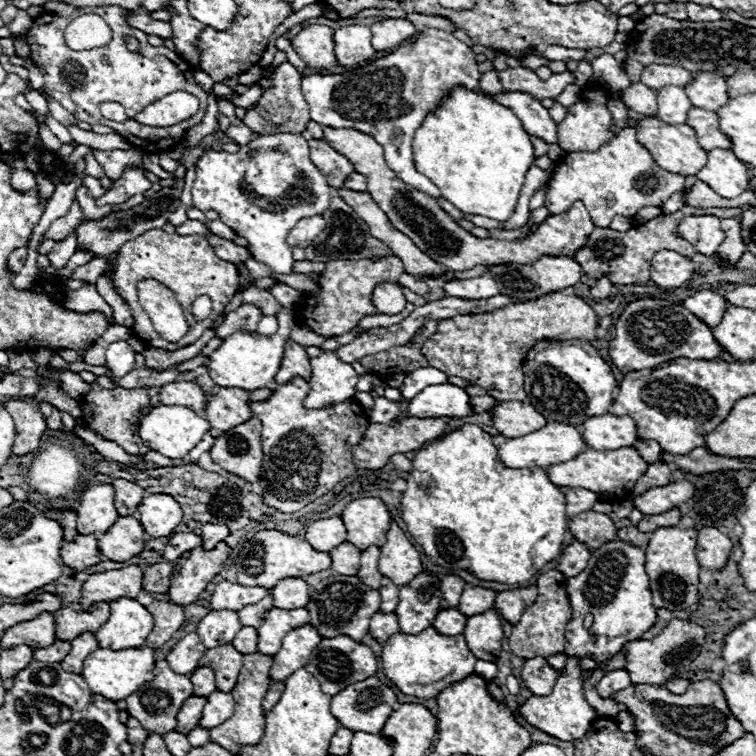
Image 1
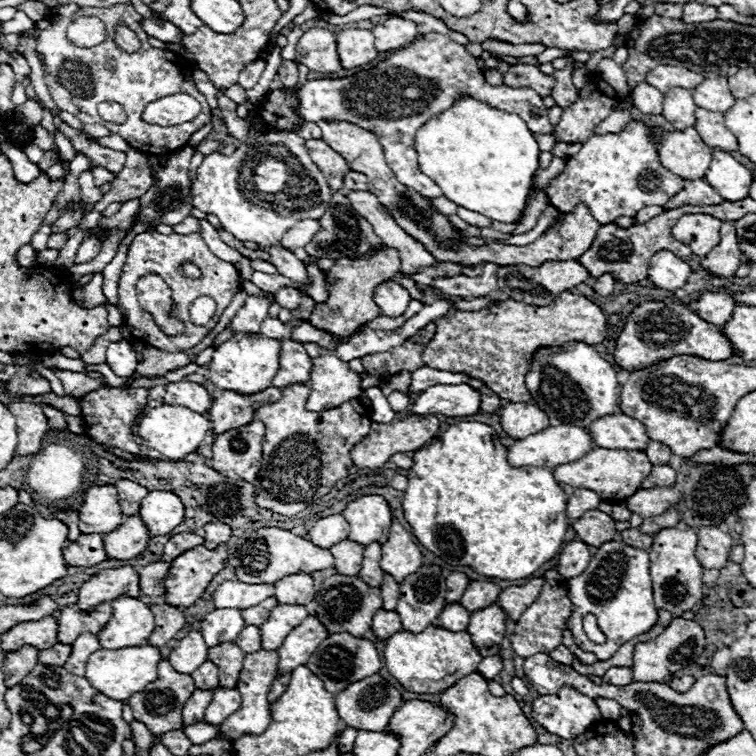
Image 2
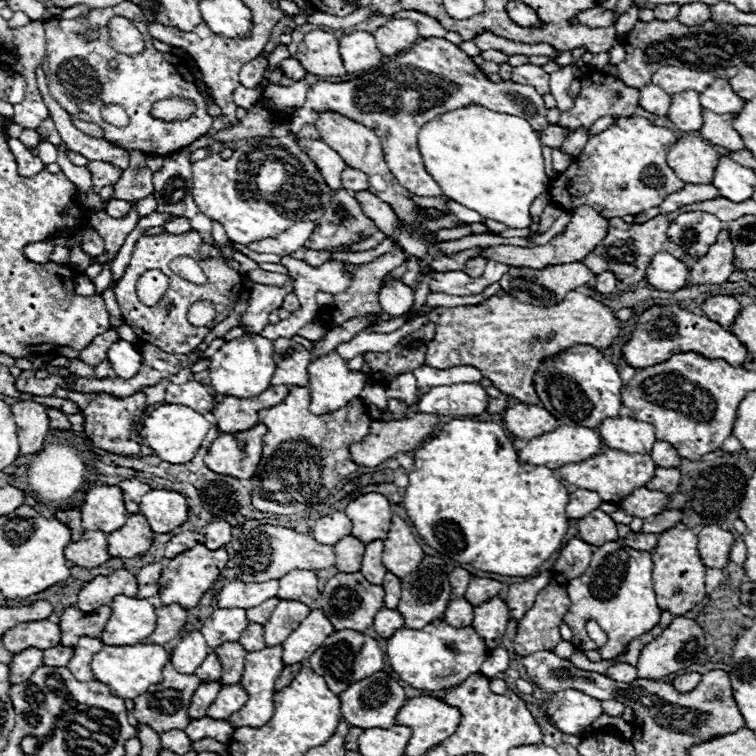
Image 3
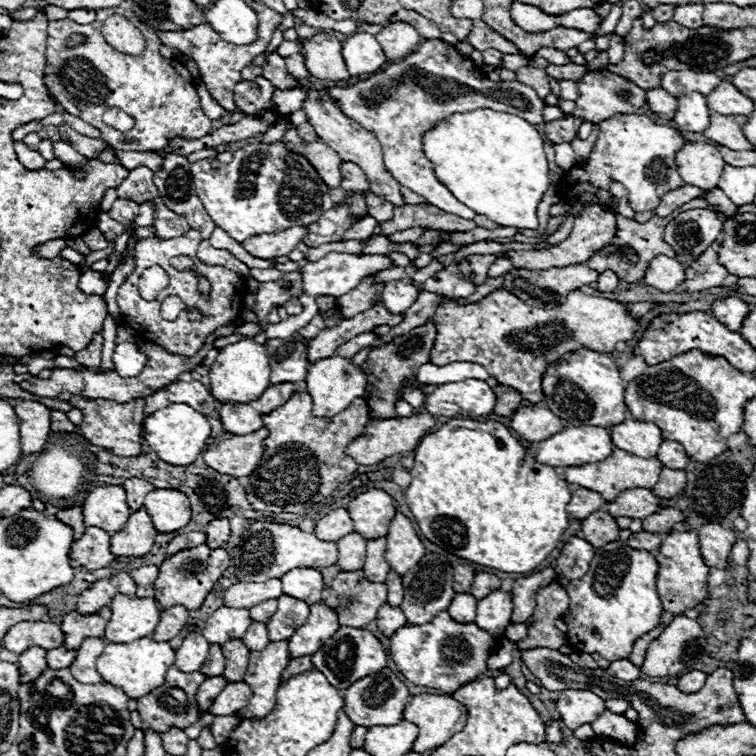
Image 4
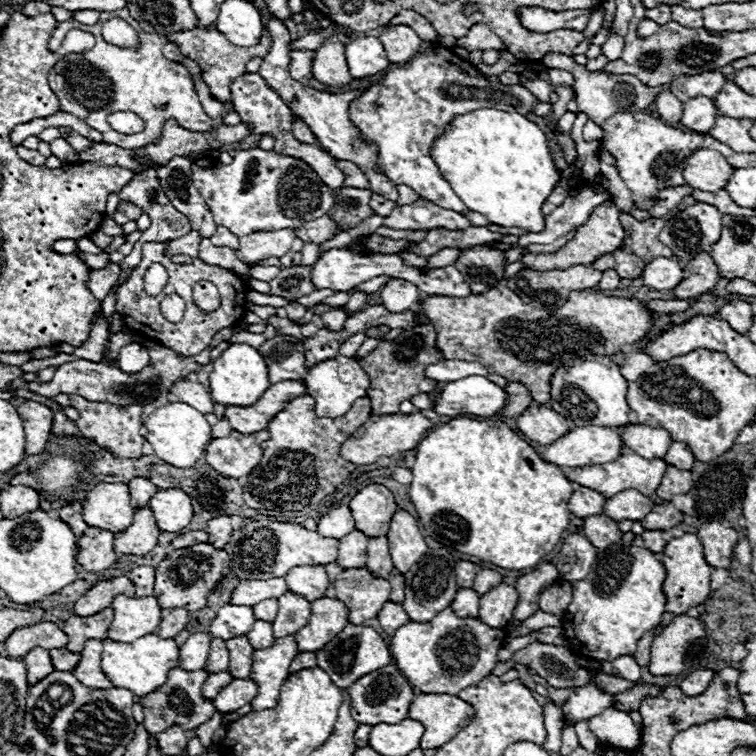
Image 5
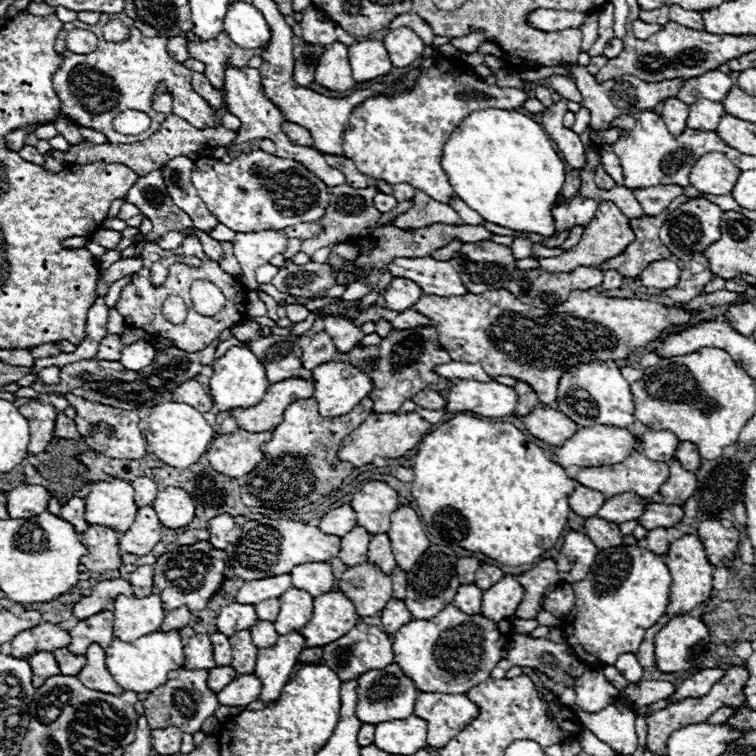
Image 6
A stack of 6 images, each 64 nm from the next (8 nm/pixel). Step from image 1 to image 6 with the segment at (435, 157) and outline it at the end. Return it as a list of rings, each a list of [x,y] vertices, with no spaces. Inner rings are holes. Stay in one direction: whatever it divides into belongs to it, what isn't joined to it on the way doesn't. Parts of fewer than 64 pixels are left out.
[[[498,108],[472,112],[446,140],[440,162],[456,196],[484,220],[518,232],[552,236],[552,204],[564,184],[564,162],[532,118]]]

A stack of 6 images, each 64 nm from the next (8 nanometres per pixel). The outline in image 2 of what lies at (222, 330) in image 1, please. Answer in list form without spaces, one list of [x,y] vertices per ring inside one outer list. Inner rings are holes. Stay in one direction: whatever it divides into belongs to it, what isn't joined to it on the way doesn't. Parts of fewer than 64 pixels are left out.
[[[250,296],[246,304],[236,312],[236,316],[230,320],[228,330],[244,330],[244,332],[260,332],[262,320],[268,316],[268,300],[266,298],[254,298]]]

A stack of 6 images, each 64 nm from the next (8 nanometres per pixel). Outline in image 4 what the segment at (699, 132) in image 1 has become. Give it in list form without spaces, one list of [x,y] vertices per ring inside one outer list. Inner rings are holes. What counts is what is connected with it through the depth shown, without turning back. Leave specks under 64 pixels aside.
[[[712,112],[710,114],[710,126],[704,130],[704,136],[720,146],[726,146],[730,150],[754,150],[754,146],[744,138],[738,118],[736,116],[722,116]]]

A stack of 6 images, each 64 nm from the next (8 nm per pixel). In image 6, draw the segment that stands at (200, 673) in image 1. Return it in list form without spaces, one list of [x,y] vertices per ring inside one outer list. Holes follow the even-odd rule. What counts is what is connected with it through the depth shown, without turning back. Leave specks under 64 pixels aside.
[[[212,634],[210,640],[212,640],[212,652],[214,652],[216,666],[230,666],[230,662],[232,662],[230,640],[224,638],[224,634]]]

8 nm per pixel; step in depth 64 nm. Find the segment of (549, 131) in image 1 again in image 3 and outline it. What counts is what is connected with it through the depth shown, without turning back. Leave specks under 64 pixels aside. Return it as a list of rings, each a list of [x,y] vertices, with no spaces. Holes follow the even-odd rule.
[[[424,38],[404,54],[396,54],[390,62],[360,78],[348,82],[316,82],[308,88],[304,106],[292,114],[290,126],[292,132],[300,132],[302,124],[314,122],[320,112],[336,112],[364,124],[380,138],[386,164],[404,188],[418,196],[442,196],[440,186],[424,170],[416,134],[432,118],[466,106],[466,102],[476,102],[504,114],[520,114],[536,132],[548,128],[544,100],[532,86],[490,82],[474,60],[446,38]]]

